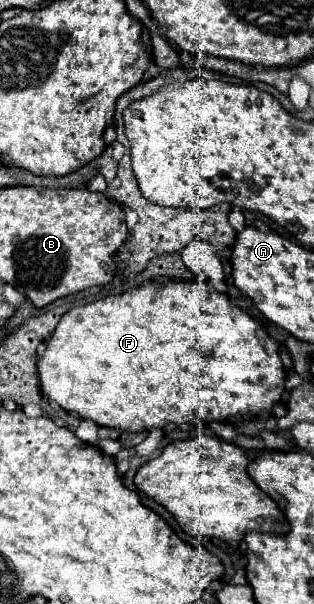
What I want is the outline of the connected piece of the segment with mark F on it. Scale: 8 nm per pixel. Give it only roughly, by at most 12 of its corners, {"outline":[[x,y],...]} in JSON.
{"outline":[[205,282],[68,310],[60,408],[126,432],[270,410],[279,345]]}

